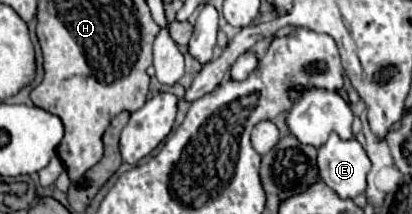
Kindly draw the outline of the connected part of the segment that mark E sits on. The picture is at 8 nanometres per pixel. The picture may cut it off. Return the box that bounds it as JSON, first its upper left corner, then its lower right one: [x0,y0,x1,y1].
[318,132,370,198]

